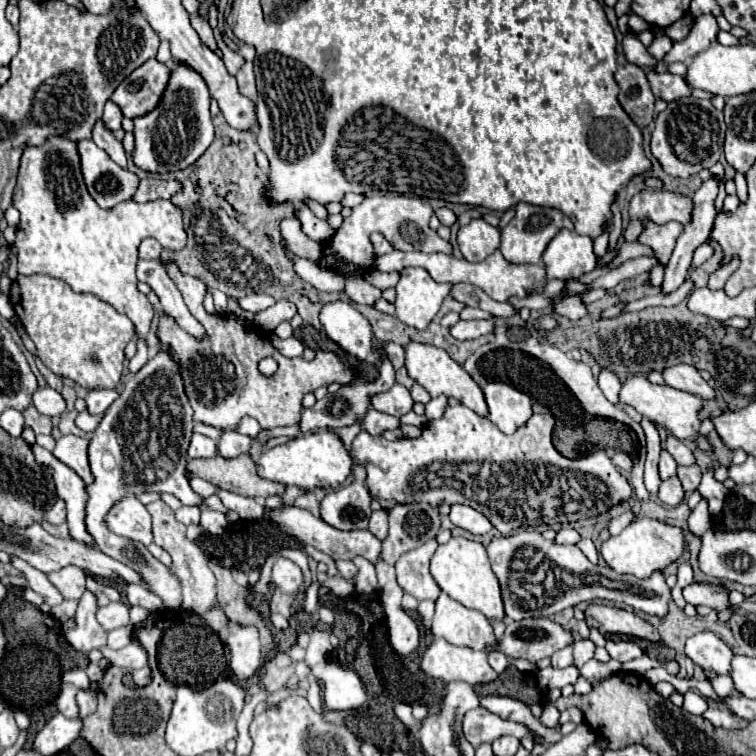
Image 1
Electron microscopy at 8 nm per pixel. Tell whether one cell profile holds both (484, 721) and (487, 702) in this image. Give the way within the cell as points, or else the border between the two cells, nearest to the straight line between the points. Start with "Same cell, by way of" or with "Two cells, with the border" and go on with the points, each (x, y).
Two cells, with the border (479, 705), (488, 710), (488, 712), (497, 714), (500, 718), (524, 723), (537, 735), (544, 737)

